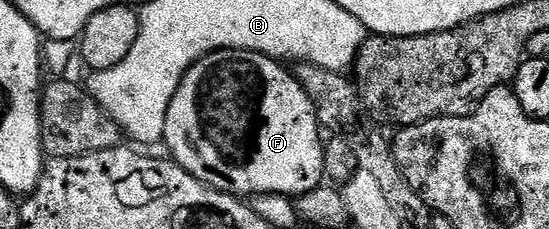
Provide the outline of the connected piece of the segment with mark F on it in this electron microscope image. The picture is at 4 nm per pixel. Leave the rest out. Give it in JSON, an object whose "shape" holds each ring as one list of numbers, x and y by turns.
{"shape":[[217,50,200,58,183,76,167,108,163,146,170,150,172,161,195,176,195,180,242,200,256,194,296,196,322,185,323,127,296,73,288,74,281,66,284,65,278,59,250,50]]}

